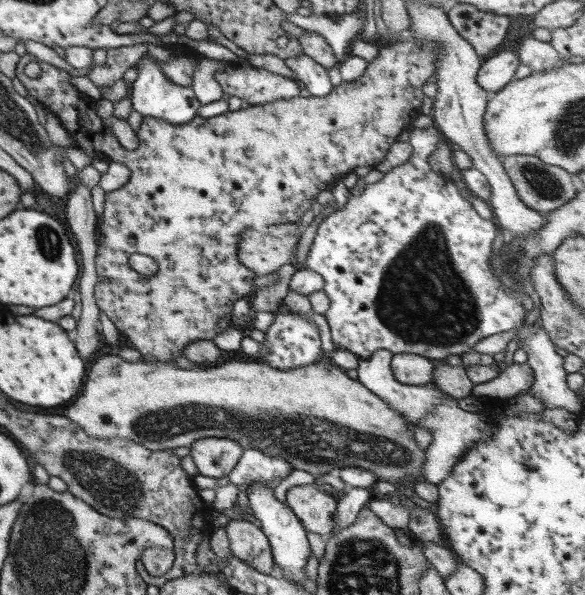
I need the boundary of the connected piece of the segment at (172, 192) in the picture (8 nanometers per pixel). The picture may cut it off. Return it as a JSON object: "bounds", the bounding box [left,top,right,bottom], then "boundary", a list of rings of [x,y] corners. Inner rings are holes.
{"bounds":[16,39,438,365],"boundary":[[[412,39],[408,42],[389,43],[382,47],[375,59],[368,63],[368,68],[359,80],[354,82],[342,81],[340,86],[333,87],[333,91],[326,96],[302,97],[297,96],[290,100],[274,100],[270,104],[245,105],[244,108],[237,111],[226,111],[219,116],[203,118],[196,115],[188,124],[170,124],[162,119],[154,117],[144,117],[140,125],[140,130],[136,133],[139,139],[137,150],[128,151],[120,146],[116,136],[114,136],[113,127],[110,120],[105,121],[98,115],[95,103],[89,97],[76,89],[74,84],[70,82],[70,74],[66,70],[60,70],[52,64],[40,61],[36,56],[26,53],[21,56],[16,65],[16,77],[18,81],[24,85],[27,94],[35,98],[45,108],[47,108],[58,120],[60,124],[67,130],[70,137],[74,139],[76,148],[84,151],[94,158],[100,160],[121,162],[125,164],[131,172],[128,182],[116,190],[106,193],[105,208],[103,211],[103,222],[100,221],[97,225],[99,234],[102,235],[102,242],[97,247],[97,255],[95,258],[96,272],[98,275],[98,283],[95,287],[95,301],[98,308],[110,318],[115,324],[117,330],[130,340],[131,348],[135,348],[141,352],[140,360],[144,362],[166,362],[170,365],[175,363],[178,356],[183,356],[183,350],[194,340],[210,340],[221,332],[218,327],[220,318],[228,318],[232,312],[232,306],[238,298],[251,299],[255,291],[255,272],[246,268],[242,261],[238,258],[239,234],[243,233],[245,228],[264,229],[271,228],[275,224],[299,223],[303,214],[312,208],[312,200],[322,192],[329,190],[335,185],[335,182],[342,179],[348,172],[354,171],[354,168],[359,166],[376,166],[385,159],[388,150],[397,142],[398,135],[403,131],[403,125],[408,124],[417,119],[421,114],[422,100],[425,94],[422,93],[422,88],[426,83],[434,82],[433,78],[436,75],[436,63],[438,53],[436,46],[432,42],[424,42],[418,44]],[[30,62],[37,62],[41,72],[38,78],[29,78],[24,73],[24,70]],[[131,254],[143,254],[151,256],[158,264],[158,272],[154,276],[144,276],[139,272],[129,269],[127,265],[128,258]]]}

